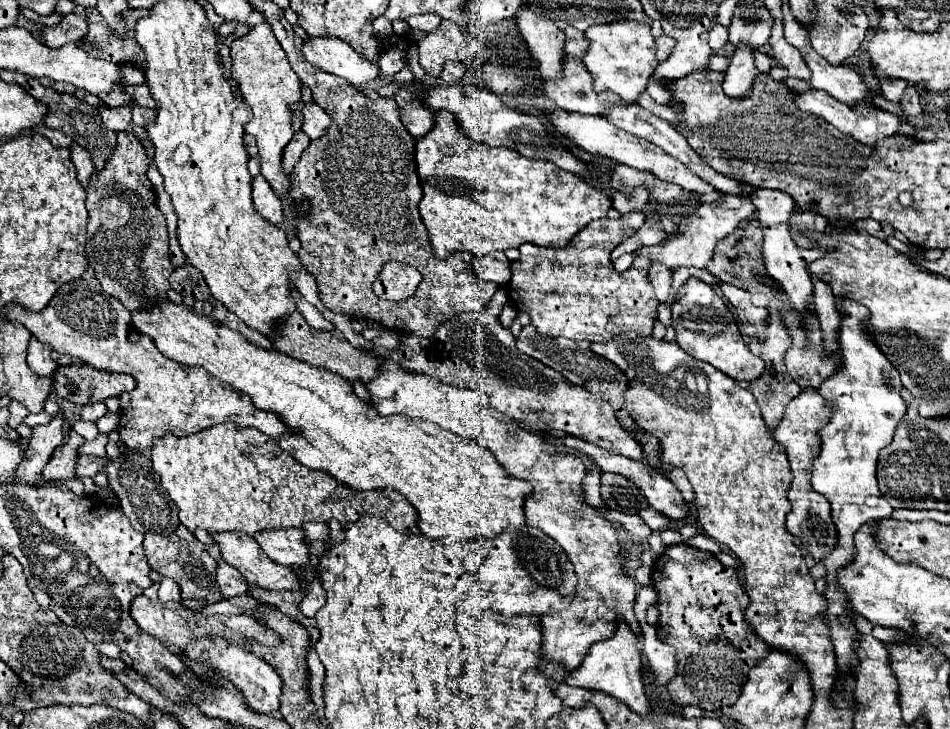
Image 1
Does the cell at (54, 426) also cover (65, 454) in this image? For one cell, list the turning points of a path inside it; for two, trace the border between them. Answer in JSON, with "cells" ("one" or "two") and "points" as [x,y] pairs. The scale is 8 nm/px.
{"cells":"two","points":[[34,485],[35,482],[40,480],[40,473],[43,472],[43,468],[49,462],[51,454],[60,446],[64,438]]}

